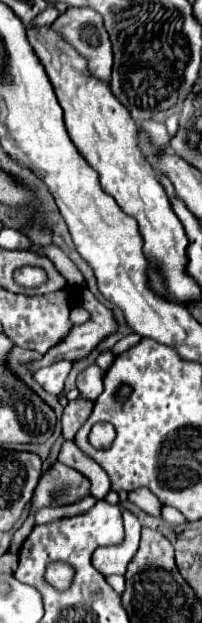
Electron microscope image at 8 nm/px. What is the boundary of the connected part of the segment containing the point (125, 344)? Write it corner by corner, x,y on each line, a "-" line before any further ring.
136,333
130,334
124,338
122,338
122,340
118,341
112,348
111,351
113,353
113,355
116,357
119,354
121,354
122,352
130,349
131,347
135,346
136,344
138,344
138,342
140,342
140,340
142,340
142,337

